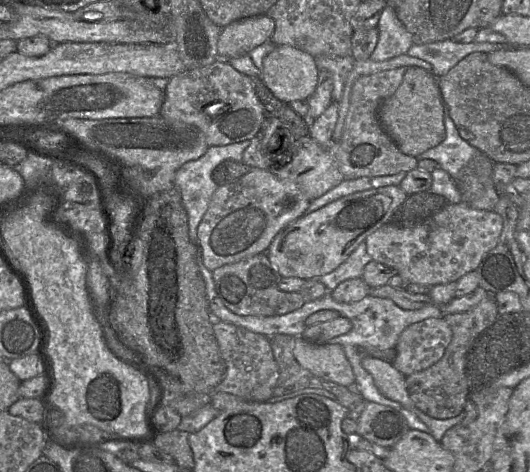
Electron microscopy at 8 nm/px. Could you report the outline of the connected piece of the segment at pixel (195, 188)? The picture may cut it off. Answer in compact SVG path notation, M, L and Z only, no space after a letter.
M250 140L233 143L224 146L211 146L206 153L197 160L183 164L176 172L175 186L179 190L182 204L188 215L188 227L190 240L198 246L198 226L209 207L213 193L217 189L217 184L212 180L213 170L225 160L242 162L244 150L249 146Z

